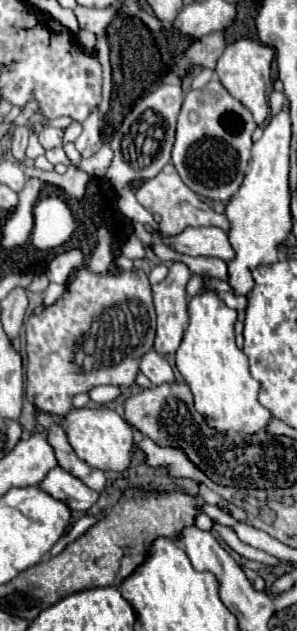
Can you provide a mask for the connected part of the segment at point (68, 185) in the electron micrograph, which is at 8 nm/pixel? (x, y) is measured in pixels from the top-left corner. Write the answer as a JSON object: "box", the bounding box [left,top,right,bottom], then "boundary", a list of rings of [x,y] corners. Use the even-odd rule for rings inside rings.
{"box":[28,167,92,197],"boundary":[[[28,167],[28,175],[40,179],[44,183],[58,185],[68,197],[82,197],[84,185],[92,179],[92,175],[82,173],[76,167],[68,167],[68,173],[64,173],[64,175],[60,175],[56,171],[40,171],[40,169],[34,169],[34,167]]]}

